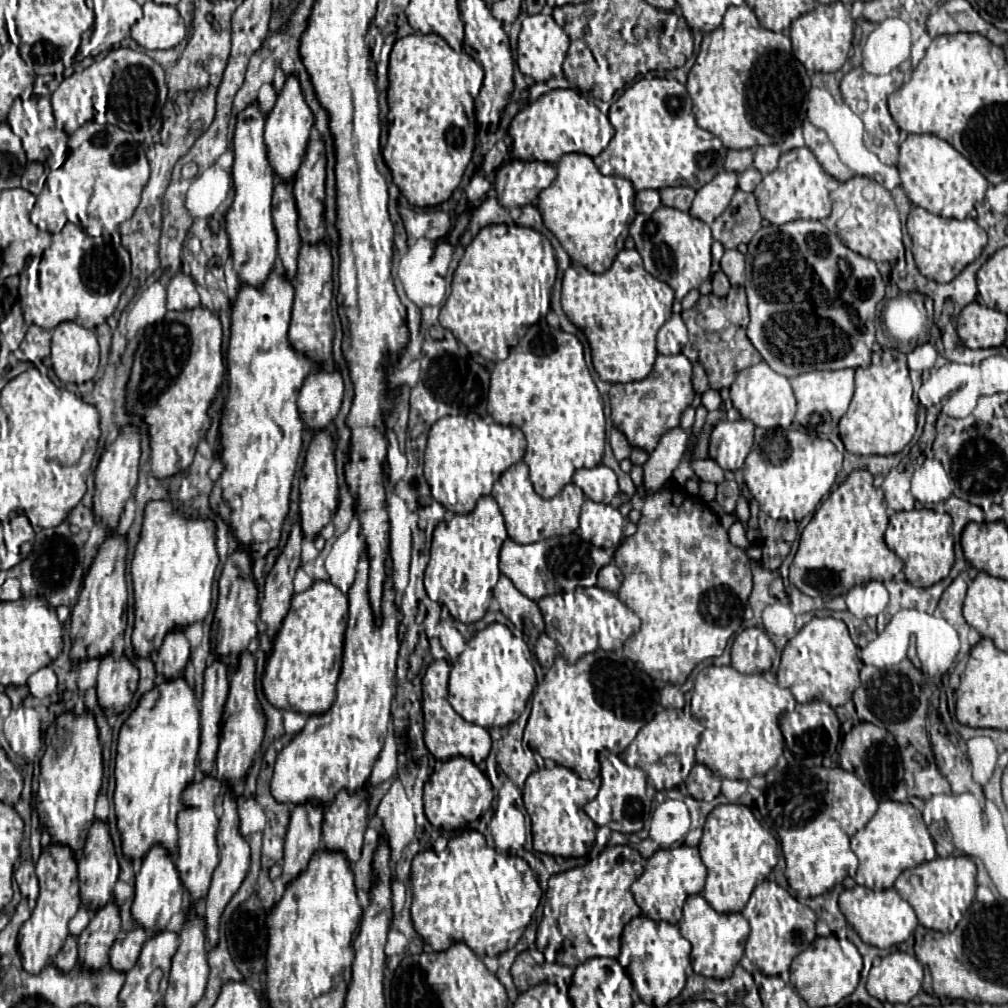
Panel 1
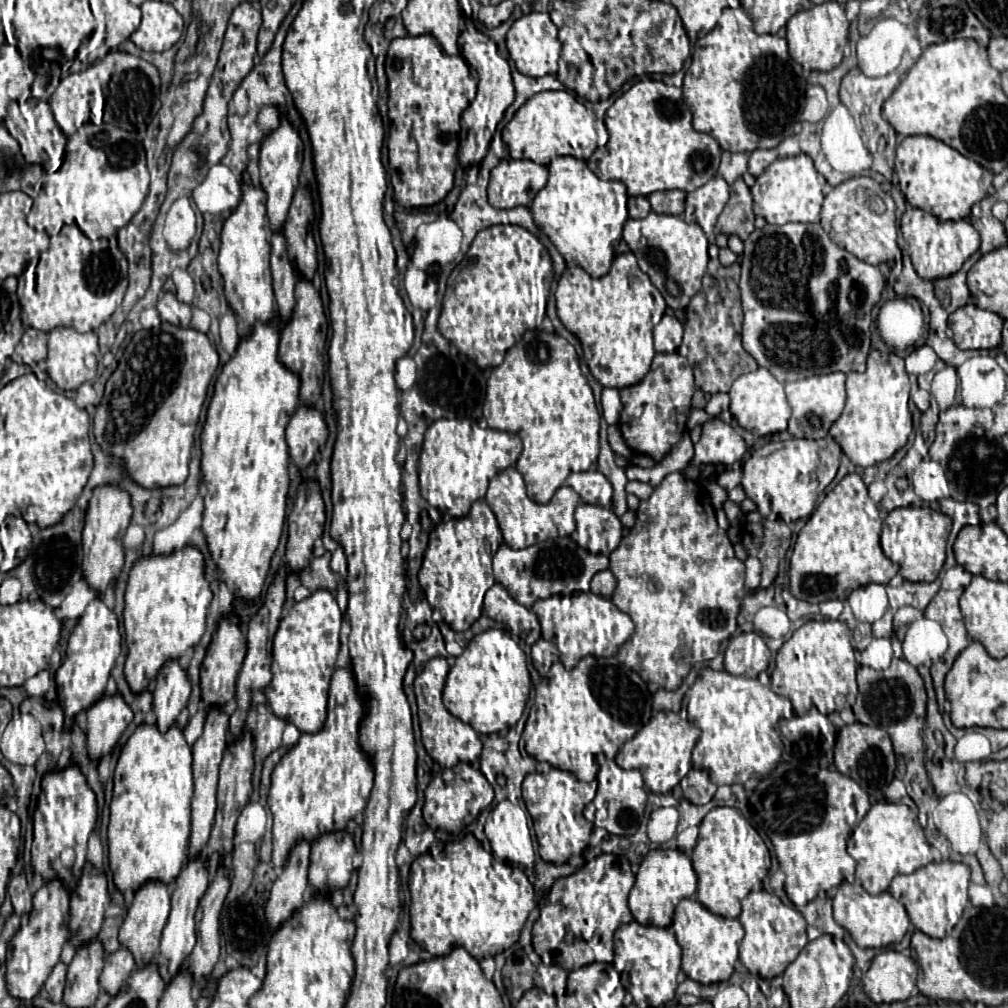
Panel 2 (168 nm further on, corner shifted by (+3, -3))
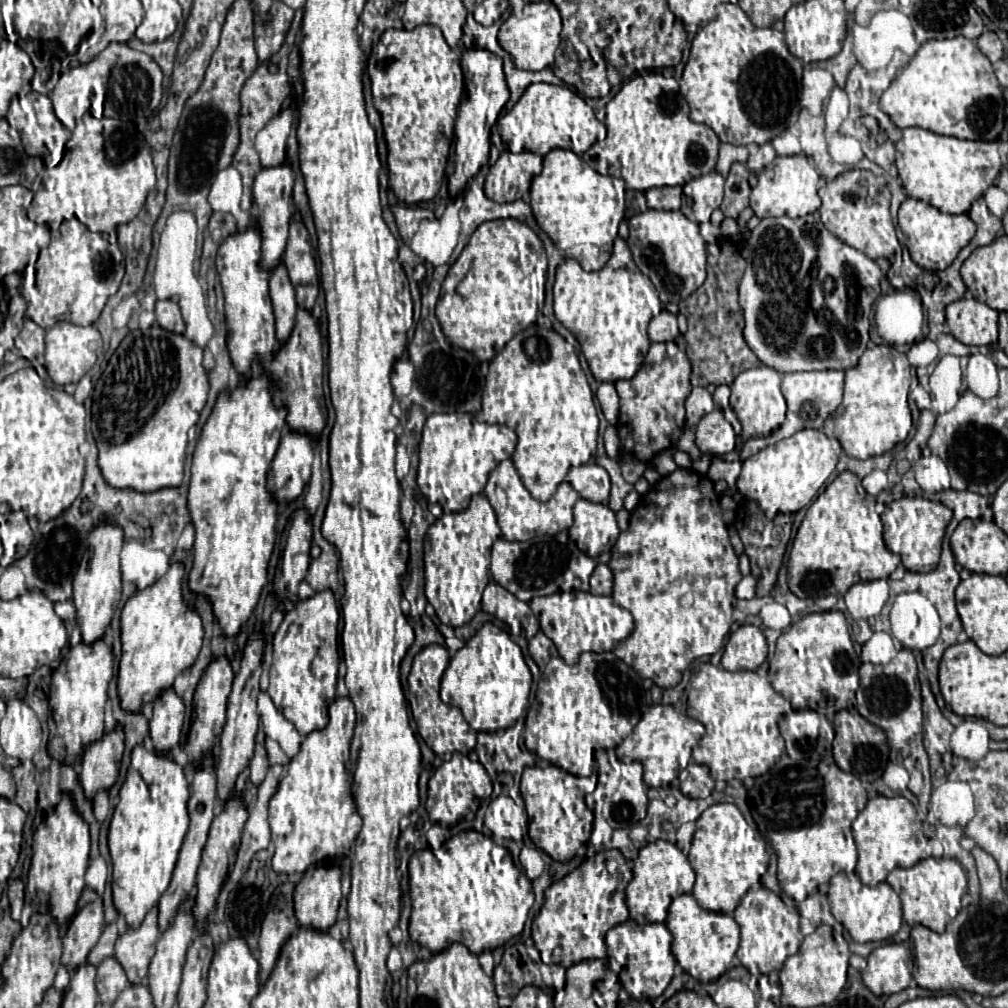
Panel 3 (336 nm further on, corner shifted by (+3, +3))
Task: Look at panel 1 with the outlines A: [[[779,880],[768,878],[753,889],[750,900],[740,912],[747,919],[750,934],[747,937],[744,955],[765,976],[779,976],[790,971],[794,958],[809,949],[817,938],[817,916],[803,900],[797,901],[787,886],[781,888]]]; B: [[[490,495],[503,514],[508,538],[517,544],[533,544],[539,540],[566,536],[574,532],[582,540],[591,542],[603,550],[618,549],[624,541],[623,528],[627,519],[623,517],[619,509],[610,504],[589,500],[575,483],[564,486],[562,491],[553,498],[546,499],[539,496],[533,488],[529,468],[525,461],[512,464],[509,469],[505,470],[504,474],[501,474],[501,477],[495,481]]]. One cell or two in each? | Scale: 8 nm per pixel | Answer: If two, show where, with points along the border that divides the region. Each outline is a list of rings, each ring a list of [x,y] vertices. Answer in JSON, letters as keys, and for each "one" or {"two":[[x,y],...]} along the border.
{"A":"one","B":{"two":[[586,498],[580,507],[578,525],[575,531]]}}

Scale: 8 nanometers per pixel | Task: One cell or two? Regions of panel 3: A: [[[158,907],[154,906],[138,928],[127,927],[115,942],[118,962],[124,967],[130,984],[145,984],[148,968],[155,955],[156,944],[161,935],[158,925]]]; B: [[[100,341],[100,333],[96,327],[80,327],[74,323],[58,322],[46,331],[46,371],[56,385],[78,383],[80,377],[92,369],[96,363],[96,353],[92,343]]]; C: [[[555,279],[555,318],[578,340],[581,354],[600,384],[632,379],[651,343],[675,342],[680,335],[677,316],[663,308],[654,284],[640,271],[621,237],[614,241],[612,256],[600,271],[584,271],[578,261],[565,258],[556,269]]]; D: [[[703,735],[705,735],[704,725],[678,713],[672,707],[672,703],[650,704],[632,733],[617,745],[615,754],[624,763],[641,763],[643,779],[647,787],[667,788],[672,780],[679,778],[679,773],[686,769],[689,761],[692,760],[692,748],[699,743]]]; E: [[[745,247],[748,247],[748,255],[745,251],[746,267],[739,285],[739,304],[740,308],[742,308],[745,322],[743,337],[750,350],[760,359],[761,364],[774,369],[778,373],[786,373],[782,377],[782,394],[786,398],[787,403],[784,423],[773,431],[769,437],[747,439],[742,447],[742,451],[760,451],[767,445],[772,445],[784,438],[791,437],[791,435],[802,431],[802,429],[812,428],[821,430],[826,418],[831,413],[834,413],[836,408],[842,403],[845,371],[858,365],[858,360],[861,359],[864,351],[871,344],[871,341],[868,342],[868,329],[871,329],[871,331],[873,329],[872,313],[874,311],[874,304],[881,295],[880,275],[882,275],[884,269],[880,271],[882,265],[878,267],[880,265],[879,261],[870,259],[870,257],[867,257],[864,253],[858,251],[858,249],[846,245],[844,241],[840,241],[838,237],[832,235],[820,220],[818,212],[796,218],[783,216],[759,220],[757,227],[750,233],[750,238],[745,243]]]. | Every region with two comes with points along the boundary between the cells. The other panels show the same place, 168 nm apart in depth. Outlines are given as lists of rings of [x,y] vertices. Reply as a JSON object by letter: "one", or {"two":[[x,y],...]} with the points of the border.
{"A":"one","B":"one","C":{"two":[[663,308],[648,323],[647,335],[651,342]]},"D":"one","E":{"two":[[844,372],[840,369],[815,369],[786,373]]}}

